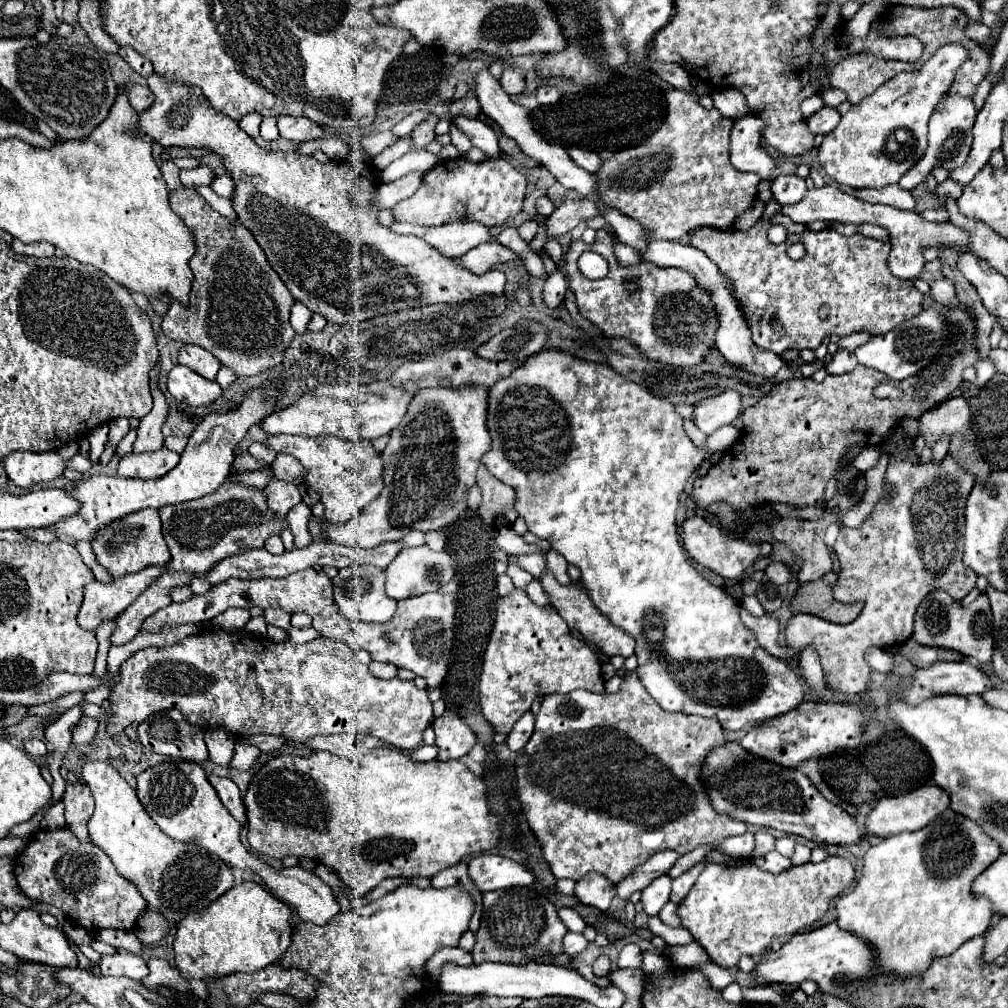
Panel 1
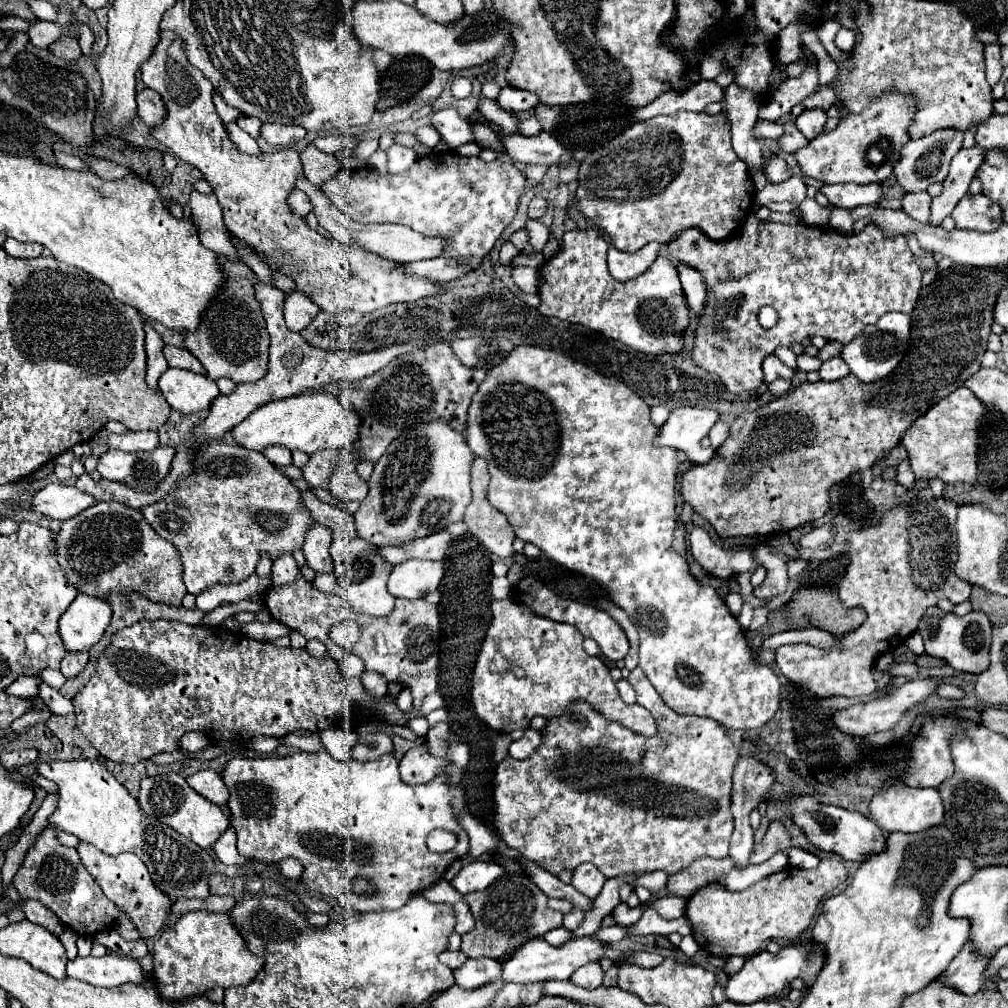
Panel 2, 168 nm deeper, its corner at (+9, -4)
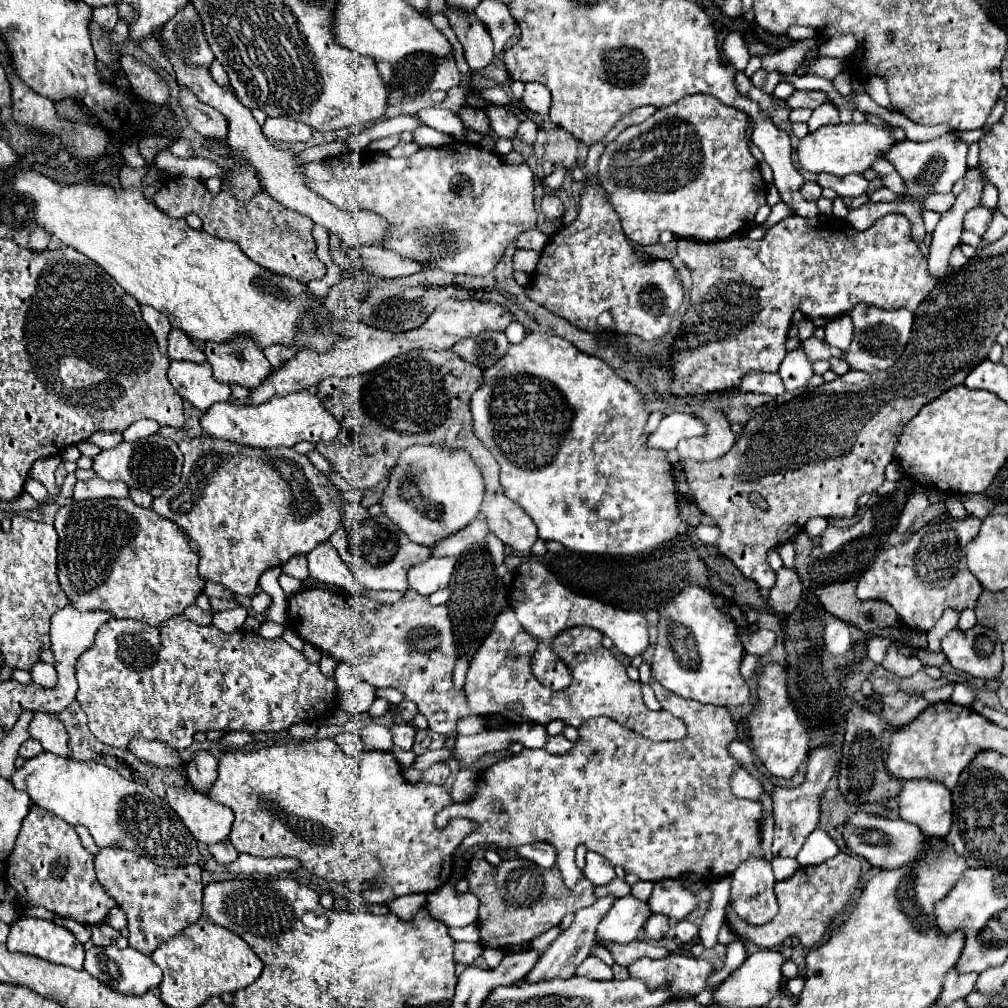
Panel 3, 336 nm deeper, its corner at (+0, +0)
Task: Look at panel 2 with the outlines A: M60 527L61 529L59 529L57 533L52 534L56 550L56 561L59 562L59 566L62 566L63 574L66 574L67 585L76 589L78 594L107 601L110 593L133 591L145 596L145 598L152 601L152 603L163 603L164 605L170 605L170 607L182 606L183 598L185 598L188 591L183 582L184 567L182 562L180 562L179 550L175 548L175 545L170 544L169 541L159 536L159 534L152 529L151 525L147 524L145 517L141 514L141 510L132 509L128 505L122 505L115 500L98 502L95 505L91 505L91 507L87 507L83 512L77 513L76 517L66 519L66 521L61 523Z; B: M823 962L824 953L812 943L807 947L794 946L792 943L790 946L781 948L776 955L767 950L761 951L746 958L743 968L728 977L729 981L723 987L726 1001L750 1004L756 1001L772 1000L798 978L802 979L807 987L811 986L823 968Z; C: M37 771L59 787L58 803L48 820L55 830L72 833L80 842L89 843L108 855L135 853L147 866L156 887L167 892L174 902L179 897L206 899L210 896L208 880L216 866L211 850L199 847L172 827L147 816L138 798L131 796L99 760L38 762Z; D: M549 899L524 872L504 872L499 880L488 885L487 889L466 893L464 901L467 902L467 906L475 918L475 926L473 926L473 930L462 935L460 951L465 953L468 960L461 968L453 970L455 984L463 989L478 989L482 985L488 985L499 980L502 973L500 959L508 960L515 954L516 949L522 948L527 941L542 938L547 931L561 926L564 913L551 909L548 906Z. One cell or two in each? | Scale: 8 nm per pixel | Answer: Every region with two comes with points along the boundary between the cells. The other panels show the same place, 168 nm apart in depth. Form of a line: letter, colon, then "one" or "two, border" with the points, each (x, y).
A: one
B: one
C: one
D: two, border (468, 958), (487, 956), (498, 960)

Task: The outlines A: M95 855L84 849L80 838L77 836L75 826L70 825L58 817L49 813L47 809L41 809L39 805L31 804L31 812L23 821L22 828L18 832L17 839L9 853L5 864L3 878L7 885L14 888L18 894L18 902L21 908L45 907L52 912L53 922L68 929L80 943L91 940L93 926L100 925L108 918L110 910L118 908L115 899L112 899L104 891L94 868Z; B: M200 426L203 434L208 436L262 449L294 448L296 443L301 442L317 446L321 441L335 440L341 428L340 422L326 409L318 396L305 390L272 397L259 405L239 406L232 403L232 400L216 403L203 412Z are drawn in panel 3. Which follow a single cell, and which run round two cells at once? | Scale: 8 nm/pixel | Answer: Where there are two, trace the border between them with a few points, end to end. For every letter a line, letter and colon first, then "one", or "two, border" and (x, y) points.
A: two, border (54, 916), (59, 915), (72, 918), (92, 926)
B: one

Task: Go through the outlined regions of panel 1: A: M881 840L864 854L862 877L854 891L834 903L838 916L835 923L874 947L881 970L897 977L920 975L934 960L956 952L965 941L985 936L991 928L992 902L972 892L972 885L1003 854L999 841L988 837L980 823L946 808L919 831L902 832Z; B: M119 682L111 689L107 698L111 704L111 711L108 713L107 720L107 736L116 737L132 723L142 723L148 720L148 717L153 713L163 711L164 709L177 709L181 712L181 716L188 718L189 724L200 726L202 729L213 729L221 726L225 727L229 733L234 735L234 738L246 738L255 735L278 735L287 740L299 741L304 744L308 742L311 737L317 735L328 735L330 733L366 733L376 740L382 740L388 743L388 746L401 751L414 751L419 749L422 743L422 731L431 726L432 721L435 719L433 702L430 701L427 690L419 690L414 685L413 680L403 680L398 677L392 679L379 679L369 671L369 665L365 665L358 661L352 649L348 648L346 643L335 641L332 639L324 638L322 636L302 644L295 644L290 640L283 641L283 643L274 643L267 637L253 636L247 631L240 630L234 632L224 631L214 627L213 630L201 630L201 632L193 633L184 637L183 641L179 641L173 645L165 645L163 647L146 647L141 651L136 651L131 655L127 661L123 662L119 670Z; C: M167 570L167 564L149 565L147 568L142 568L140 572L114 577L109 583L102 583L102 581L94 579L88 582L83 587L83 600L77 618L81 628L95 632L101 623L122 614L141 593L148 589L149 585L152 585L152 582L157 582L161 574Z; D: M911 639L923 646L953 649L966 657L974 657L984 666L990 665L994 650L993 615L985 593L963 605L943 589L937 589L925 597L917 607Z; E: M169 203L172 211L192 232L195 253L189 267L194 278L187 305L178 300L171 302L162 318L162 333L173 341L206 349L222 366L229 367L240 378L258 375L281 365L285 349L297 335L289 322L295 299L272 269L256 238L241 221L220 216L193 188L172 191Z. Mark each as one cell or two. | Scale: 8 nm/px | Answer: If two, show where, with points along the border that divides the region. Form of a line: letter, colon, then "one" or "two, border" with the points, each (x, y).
A: one
B: one
C: one
D: one
E: one

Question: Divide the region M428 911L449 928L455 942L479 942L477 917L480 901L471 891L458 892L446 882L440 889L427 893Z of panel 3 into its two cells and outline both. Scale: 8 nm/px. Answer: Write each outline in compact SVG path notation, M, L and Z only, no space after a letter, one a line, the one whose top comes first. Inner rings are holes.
M446 882L440 889L427 893L428 911L448 927L477 924L480 901L471 891L458 892Z
M477 924L466 925L465 927L449 928L448 933L455 942L479 942L480 932Z

